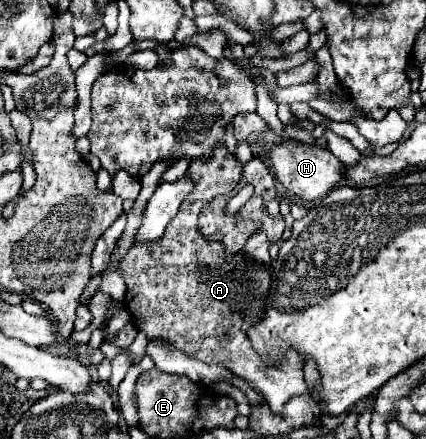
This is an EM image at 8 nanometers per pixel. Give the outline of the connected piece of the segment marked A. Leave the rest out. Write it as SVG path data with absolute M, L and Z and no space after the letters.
M223 143L215 147L215 155L209 157L209 161L191 161L189 171L193 173L195 189L183 201L167 233L163 233L159 241L147 243L147 249L135 241L119 263L127 285L123 305L149 341L159 339L167 347L207 365L231 365L233 375L245 379L247 385L267 401L271 413L281 413L287 399L307 395L309 387L303 381L303 363L295 349L285 351L281 365L269 367L263 365L259 353L251 349L251 341L247 339L247 329L265 317L271 267L249 259L243 251L231 257L219 241L203 239L197 227L201 207L217 193L235 189L241 179L241 169L243 165L231 157Z

